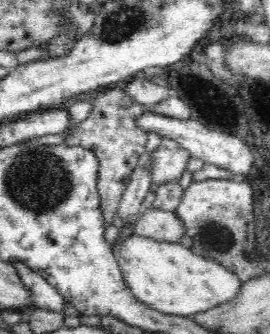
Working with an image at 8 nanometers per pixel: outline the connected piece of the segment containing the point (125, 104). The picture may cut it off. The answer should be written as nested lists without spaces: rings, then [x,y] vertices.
[[[104,88],[91,99],[91,102],[93,108],[88,117],[70,131],[70,135],[64,139],[64,144],[80,146],[96,154],[99,161],[97,188],[101,210],[106,225],[111,225],[134,168],[138,166],[140,154],[153,142],[153,138],[136,123],[136,117],[150,111],[151,106],[138,105],[124,89],[119,88]]]

